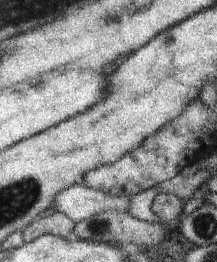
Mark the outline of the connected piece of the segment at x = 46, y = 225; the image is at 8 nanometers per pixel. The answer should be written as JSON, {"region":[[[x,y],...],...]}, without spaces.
{"region":[[[56,211],[50,215],[43,215],[35,222],[32,222],[25,230],[25,239],[27,242],[36,241],[39,237],[46,234],[54,234],[65,237],[69,240],[76,240],[77,222],[68,217],[66,213]]]}

